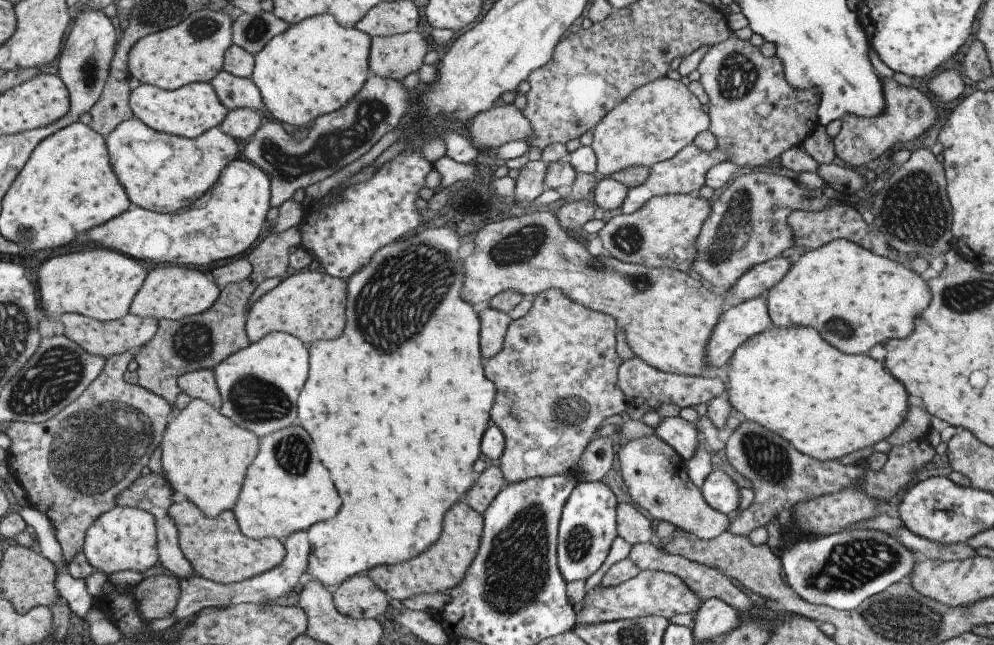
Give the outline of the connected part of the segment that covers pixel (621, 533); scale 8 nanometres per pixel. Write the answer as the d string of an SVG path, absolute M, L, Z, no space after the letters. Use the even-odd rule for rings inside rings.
M629 502L616 504L616 536L623 538L627 544L649 543L651 529L649 520Z

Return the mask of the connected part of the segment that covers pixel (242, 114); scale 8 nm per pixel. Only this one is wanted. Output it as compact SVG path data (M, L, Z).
M239 107L226 111L218 127L233 138L245 140L259 128L262 120L260 112L247 107Z

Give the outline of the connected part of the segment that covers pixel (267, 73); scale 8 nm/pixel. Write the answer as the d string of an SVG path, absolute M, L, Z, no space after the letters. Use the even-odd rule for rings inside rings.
M330 14L313 15L297 24L288 25L285 32L271 38L257 54L252 55L254 65L250 76L251 82L257 87L263 106L275 120L298 128L318 116L341 108L360 90L369 74L370 39L354 26L345 28L336 23Z

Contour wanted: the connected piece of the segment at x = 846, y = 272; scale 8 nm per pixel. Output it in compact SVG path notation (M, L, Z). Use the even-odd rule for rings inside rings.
M835 239L822 247L807 249L798 259L792 259L788 272L764 295L773 327L815 329L827 344L847 355L865 355L874 344L905 338L914 327L914 318L928 306L931 298L926 282L916 272L905 268L901 258L899 261L888 260L845 239Z

